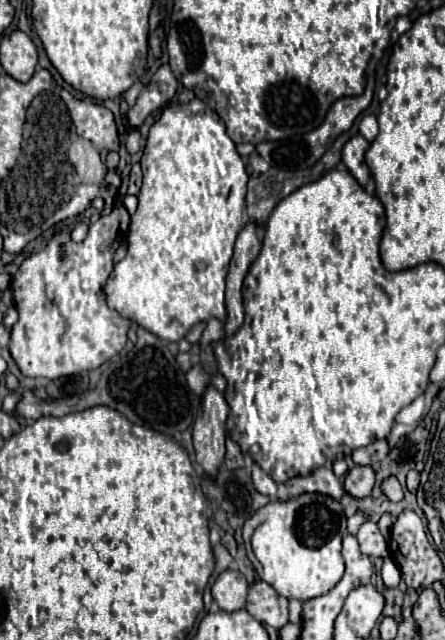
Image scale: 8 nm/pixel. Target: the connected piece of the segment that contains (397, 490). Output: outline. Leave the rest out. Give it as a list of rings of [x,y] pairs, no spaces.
[[[390,476],[382,483],[382,492],[391,501],[400,501],[404,497],[403,488],[395,476]]]

